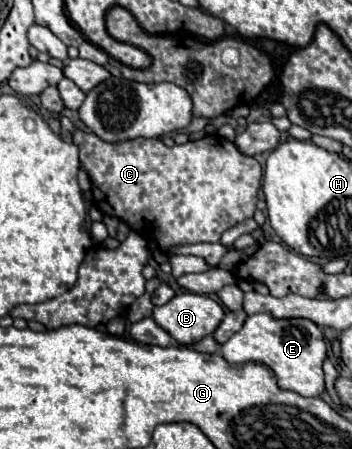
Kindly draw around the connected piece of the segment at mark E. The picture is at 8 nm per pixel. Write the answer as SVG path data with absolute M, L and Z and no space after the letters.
M256 313L250 315L244 323L244 327L234 333L220 349L222 357L228 363L246 363L246 361L258 361L268 365L278 379L280 389L288 389L294 391L302 397L320 397L324 393L324 371L322 371L322 363L326 359L326 341L324 341L324 331L322 327L318 327L316 323L312 323L310 319L276 319L268 313Z

